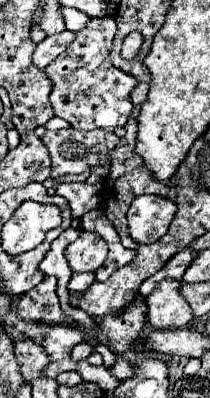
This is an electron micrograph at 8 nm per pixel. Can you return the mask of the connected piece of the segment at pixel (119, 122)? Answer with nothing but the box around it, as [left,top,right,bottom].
[45,17,137,131]

